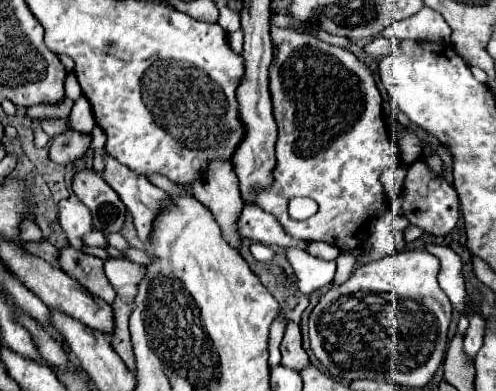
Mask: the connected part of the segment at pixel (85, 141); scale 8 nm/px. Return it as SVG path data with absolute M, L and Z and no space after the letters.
M68 132L68 134L58 134L50 142L50 160L56 164L68 164L84 156L84 152L90 146L90 136L88 134L78 134L78 132Z

